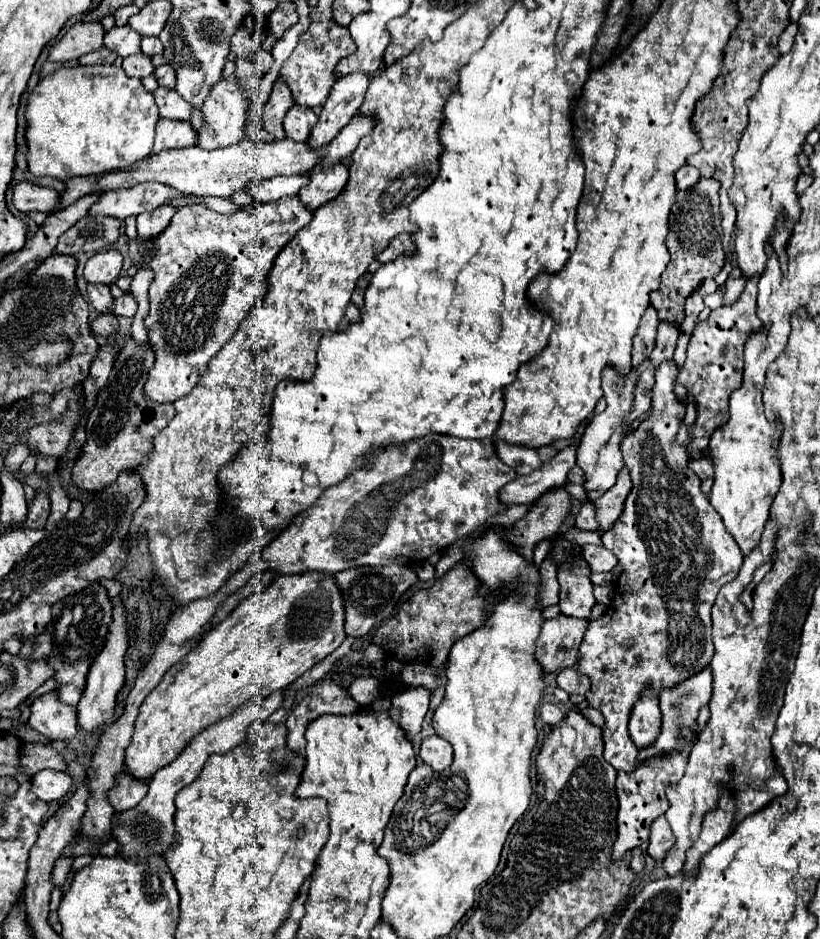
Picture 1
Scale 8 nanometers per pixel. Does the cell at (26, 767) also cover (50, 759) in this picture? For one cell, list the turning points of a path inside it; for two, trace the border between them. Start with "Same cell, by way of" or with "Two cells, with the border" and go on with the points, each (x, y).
Same cell, by way of (39, 760)

